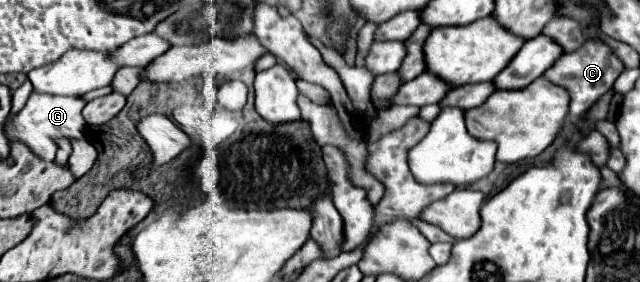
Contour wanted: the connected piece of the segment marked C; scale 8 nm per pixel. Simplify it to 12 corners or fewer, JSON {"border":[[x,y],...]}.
{"border":[[587,40],[543,76],[571,96],[581,118],[617,80],[623,64]]}

